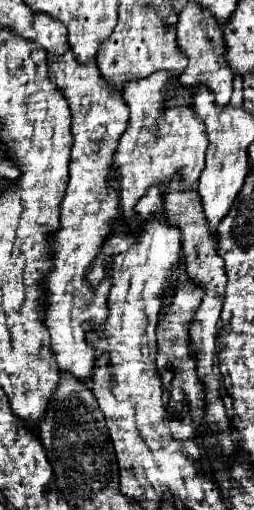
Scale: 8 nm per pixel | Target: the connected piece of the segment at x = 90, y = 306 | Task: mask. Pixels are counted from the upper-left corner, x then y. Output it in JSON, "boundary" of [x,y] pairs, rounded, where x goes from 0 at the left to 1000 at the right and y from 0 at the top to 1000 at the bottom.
{"boundary":[[[260,100],[252,108],[197,108],[189,112],[197,151],[205,159],[252,178],[260,198],[276,202],[283,218],[283,312],[276,312],[276,359],[244,394],[244,418],[236,418],[236,441],[244,449],[197,465],[205,476],[205,516],[213,531],[181,543],[181,641],[197,649],[205,665],[205,688],[220,696],[220,708],[236,716],[236,727],[268,727],[299,739],[323,739],[346,751],[346,739],[370,731],[370,684],[339,673],[339,637],[394,641],[425,622],[417,582],[437,567],[437,551],[409,551],[394,563],[354,563],[339,551],[339,531],[362,524],[370,504],[386,500],[409,469],[433,457],[449,425],[472,418],[472,382],[457,382],[457,367],[425,359],[425,327],[441,327],[441,296],[457,296],[457,280],[472,276],[472,265],[504,253],[504,206],[480,198],[472,186],[441,186],[425,171],[409,171],[409,155],[394,155],[394,135],[378,131],[378,116],[362,124],[299,124],[299,112],[283,100]]]}

